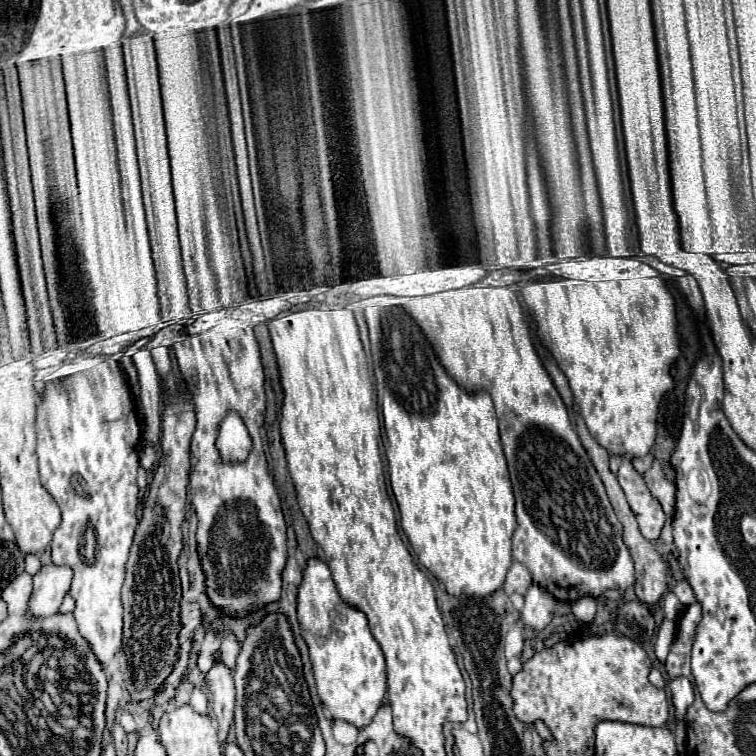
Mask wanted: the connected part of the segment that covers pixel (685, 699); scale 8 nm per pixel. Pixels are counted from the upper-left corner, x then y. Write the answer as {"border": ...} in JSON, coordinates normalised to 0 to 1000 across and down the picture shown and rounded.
{"border":[[[897,894],[897,897],[889,897],[889,899],[884,902],[884,907],[886,907],[894,952],[903,952],[910,934],[918,929],[918,913],[915,913],[915,905],[913,905],[910,897]]]}

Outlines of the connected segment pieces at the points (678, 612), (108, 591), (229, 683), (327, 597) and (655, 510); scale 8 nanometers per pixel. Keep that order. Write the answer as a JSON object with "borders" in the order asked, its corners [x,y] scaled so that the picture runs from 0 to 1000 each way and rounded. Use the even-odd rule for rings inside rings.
{"borders":[[[[884,783],[884,786],[878,788],[878,815],[881,815],[884,820],[897,823],[897,820],[902,817],[902,812],[905,812],[905,802],[897,796],[897,791],[894,791],[889,783]]],[[[140,471],[124,487],[90,497],[79,505],[63,505],[48,548],[53,638],[82,675],[82,693],[69,709],[69,743],[90,746],[98,754],[93,788],[101,794],[98,817],[106,839],[119,849],[127,870],[140,884],[161,854],[161,770],[175,722],[180,685],[180,627],[185,619],[185,563],[180,534],[169,503],[148,471]]],[[[286,860],[280,865],[283,878],[272,889],[272,907],[280,921],[280,944],[286,947],[288,955],[288,976],[291,981],[299,979],[302,963],[307,958],[310,947],[310,899],[307,899],[307,886],[296,878],[294,862]]],[[[421,738],[407,741],[402,767],[394,778],[394,820],[410,860],[426,931],[442,952],[460,955],[471,963],[487,960],[511,923],[508,865],[487,833],[484,815],[450,791],[434,749]]],[[[823,603],[823,614],[820,614],[815,632],[828,653],[833,675],[844,685],[844,696],[847,696],[849,709],[860,717],[868,717],[873,712],[876,696],[881,693],[881,680],[876,675],[876,667],[854,646],[849,627],[844,627],[836,619],[833,603]]]]}

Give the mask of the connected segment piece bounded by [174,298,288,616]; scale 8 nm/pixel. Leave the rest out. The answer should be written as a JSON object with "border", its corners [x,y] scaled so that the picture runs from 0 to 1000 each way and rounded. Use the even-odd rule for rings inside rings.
{"border":[[[347,394],[320,399],[310,407],[310,429],[304,423],[304,431],[294,437],[257,442],[230,455],[238,492],[257,524],[262,553],[251,587],[251,601],[262,608],[251,624],[251,651],[262,680],[259,712],[272,757],[272,786],[283,802],[307,815],[323,815],[368,794],[373,775],[370,757],[378,746],[378,690],[344,579],[352,521],[349,484],[336,444],[336,431],[368,418],[373,413],[370,405],[381,405],[378,397]],[[304,542],[323,553],[336,582],[331,606],[320,614],[294,614],[283,590],[288,561]]]}

